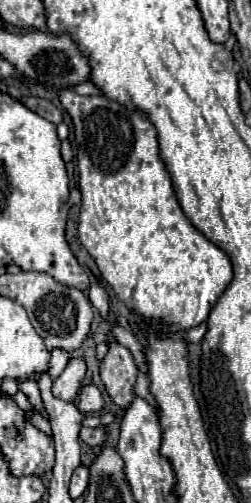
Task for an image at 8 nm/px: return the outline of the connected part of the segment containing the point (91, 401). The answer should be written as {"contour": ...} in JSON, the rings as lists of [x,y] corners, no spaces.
{"contour":[[[91,384],[87,388],[83,388],[79,408],[83,412],[101,412],[103,410],[103,396],[101,396],[101,392],[95,386],[91,386]]]}

